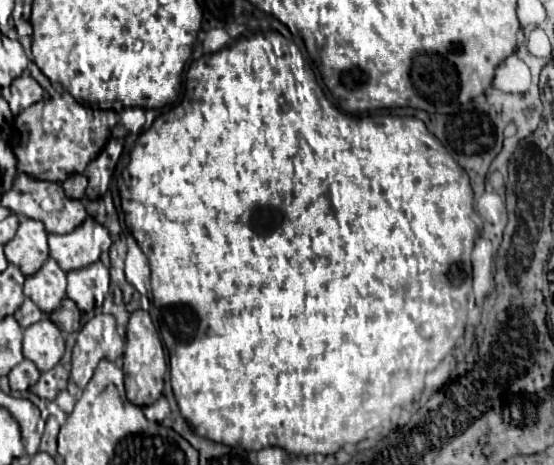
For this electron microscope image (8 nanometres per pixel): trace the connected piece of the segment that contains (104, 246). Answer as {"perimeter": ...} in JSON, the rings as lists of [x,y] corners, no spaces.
{"perimeter":[[[88,217],[72,233],[48,235],[48,245],[50,257],[68,273],[96,263],[103,252],[109,251],[112,241],[106,227]]]}

